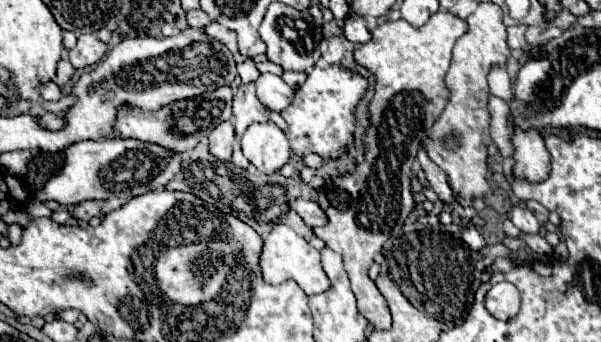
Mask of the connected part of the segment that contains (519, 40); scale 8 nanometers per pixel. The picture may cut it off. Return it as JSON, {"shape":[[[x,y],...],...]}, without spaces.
{"shape":[[[518,25],[518,27],[508,27],[508,47],[510,47],[510,49],[520,51],[520,49],[526,45],[524,31],[526,31],[526,27],[524,27],[524,25]]]}

